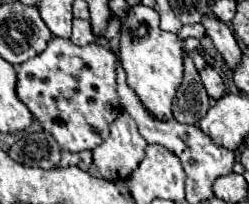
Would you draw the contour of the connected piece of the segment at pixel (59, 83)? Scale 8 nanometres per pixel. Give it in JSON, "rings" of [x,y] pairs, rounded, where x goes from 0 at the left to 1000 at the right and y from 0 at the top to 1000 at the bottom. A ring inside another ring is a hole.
{"rings":[[[213,186],[189,245],[68,333],[68,471],[124,539],[253,735],[382,735],[430,667],[438,608],[478,569],[462,451],[462,284],[390,206],[301,225],[285,196]]]}

